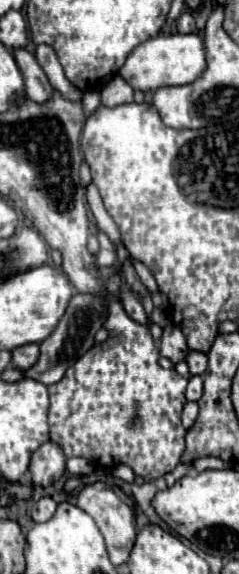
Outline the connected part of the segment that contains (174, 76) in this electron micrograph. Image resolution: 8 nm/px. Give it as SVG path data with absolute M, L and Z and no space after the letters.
M170 33L170 35L156 35L150 37L148 41L140 43L136 49L130 51L126 57L126 63L120 67L118 75L132 85L134 89L146 93L146 91L156 91L166 85L186 85L192 83L202 71L204 71L204 43L202 37L190 33Z

